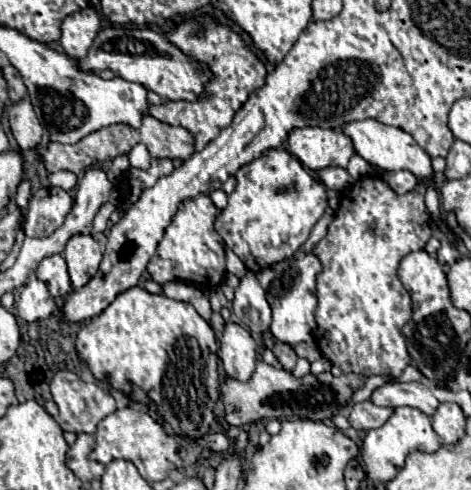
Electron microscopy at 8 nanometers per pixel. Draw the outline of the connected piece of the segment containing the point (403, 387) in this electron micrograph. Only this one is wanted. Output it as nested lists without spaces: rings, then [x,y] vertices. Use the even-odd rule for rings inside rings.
[[[419,382],[409,384],[385,384],[381,388],[375,388],[371,394],[371,402],[377,406],[397,408],[397,406],[411,406],[419,408],[425,414],[433,414],[439,406],[439,400],[433,396],[433,392]]]

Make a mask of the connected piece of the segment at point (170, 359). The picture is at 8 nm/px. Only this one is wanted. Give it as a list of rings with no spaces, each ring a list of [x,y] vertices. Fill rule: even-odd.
[[[133,286],[121,292],[99,316],[81,326],[77,334],[77,352],[89,364],[93,376],[103,380],[109,376],[109,384],[127,394],[129,384],[139,384],[155,404],[159,404],[159,422],[167,422],[167,432],[175,436],[199,438],[209,432],[209,424],[215,420],[215,404],[219,400],[219,374],[217,374],[217,340],[205,318],[197,314],[193,304],[171,300],[163,294],[151,294],[141,286]]]

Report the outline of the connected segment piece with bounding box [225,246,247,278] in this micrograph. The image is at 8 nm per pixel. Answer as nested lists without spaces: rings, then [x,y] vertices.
[[[225,246],[225,262],[227,262],[227,272],[235,274],[237,278],[239,278],[239,276],[243,276],[243,272],[247,270],[247,268],[245,268],[245,264],[239,260],[239,256],[237,256],[233,250],[229,250],[227,246]]]

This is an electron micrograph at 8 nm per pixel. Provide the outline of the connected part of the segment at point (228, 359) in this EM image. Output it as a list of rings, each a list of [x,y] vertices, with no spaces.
[[[227,322],[221,336],[221,362],[227,376],[249,380],[257,362],[257,344],[253,336],[237,322]]]

